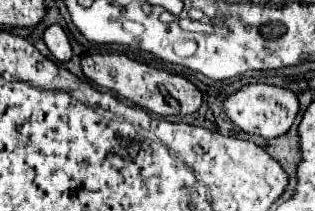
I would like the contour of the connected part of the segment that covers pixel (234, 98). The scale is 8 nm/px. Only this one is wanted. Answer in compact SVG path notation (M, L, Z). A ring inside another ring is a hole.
M246 85L224 101L224 109L228 117L232 119L232 123L236 123L242 131L250 135L260 135L264 139L274 139L274 137L284 135L292 127L298 115L298 97L294 91L284 89L284 87Z

